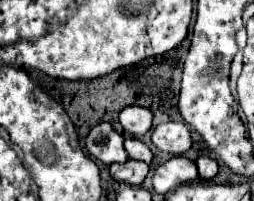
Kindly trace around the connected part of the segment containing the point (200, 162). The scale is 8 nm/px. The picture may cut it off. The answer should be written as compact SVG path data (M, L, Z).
M202 156L196 160L196 166L198 166L198 172L200 172L200 178L202 180L212 180L216 174L218 174L218 164L216 160L208 158L208 156Z

